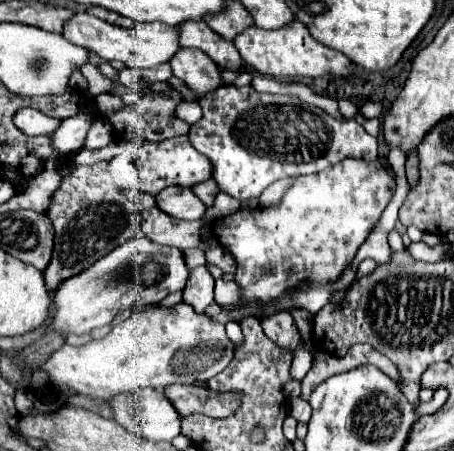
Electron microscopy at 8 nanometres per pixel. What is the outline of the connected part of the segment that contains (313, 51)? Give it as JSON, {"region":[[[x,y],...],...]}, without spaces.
{"region":[[[293,20],[293,24],[289,24],[289,28],[277,28],[277,30],[263,30],[257,26],[249,26],[249,28],[245,28],[245,32],[241,32],[233,38],[233,44],[237,46],[241,58],[249,66],[253,66],[261,74],[269,74],[275,78],[293,78],[293,76],[317,78],[317,76],[325,76],[325,74],[349,76],[353,70],[347,56],[313,40],[307,26],[301,24],[299,20]]]}

